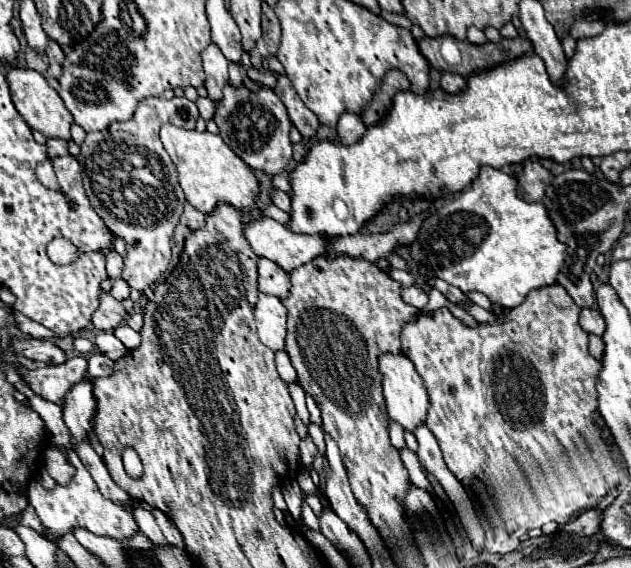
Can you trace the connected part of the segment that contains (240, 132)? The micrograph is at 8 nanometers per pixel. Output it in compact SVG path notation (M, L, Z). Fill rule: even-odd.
M226 84L222 100L216 102L214 122L220 128L220 138L252 170L266 174L280 174L290 166L292 142L288 138L288 132L292 128L292 122L288 118L286 106L274 94L272 88L260 84L258 90L250 90L246 84L240 86Z

